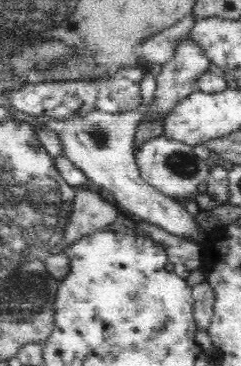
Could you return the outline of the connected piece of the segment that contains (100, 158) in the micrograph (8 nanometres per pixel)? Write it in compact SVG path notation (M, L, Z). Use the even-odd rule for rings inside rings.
M149 71L141 79L141 97L143 102L141 106L131 112L87 112L84 114L83 109L79 112L73 112L69 118L63 119L47 119L47 116L36 116L28 114L32 117L31 125L43 124L43 128L53 130L63 145L63 154L74 165L77 165L89 178L89 183L98 190L105 193L116 205L117 211L123 208L123 212L133 214L145 223L155 225L159 229L163 229L169 235L179 236L179 239L188 240L195 239L195 244L203 244L203 240L207 240L207 234L210 229L201 232L196 217L191 216L185 209L184 205L177 204L175 200L169 196L165 196L162 192L148 186L140 175L139 167L135 160L134 136L139 122L144 118L144 114L148 106L154 99L156 91L156 77Z

